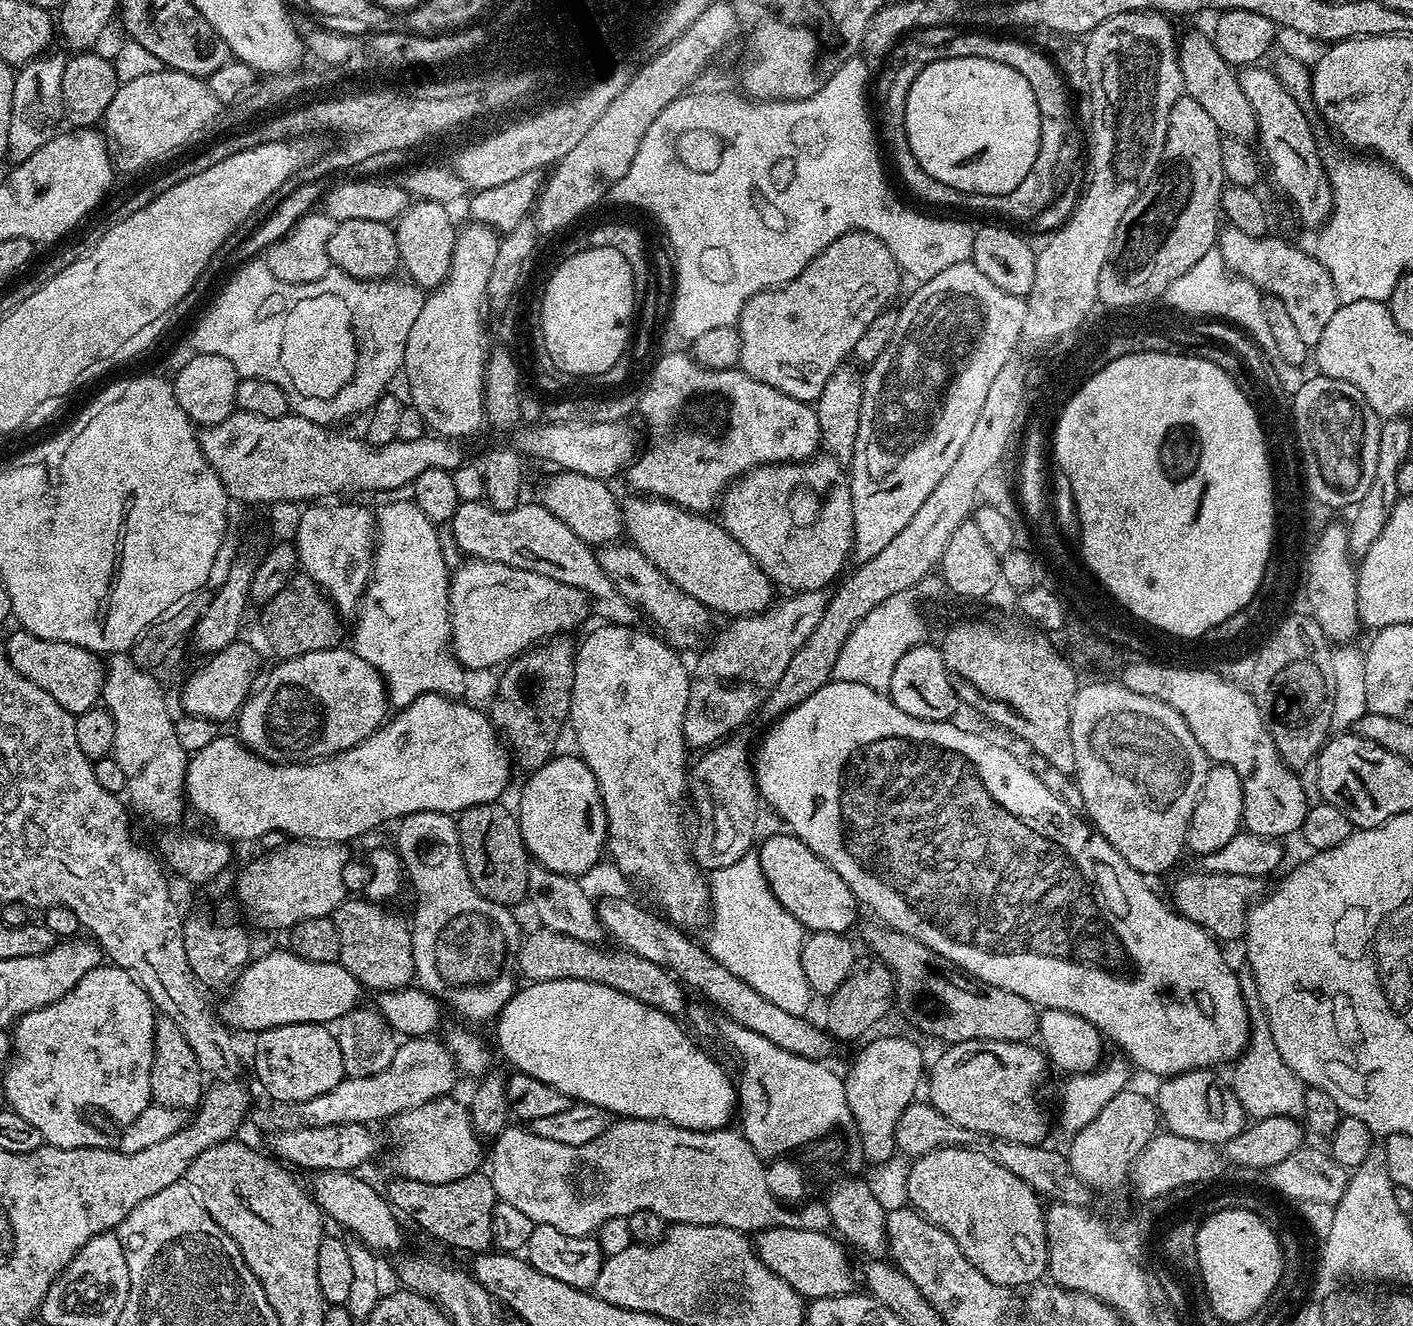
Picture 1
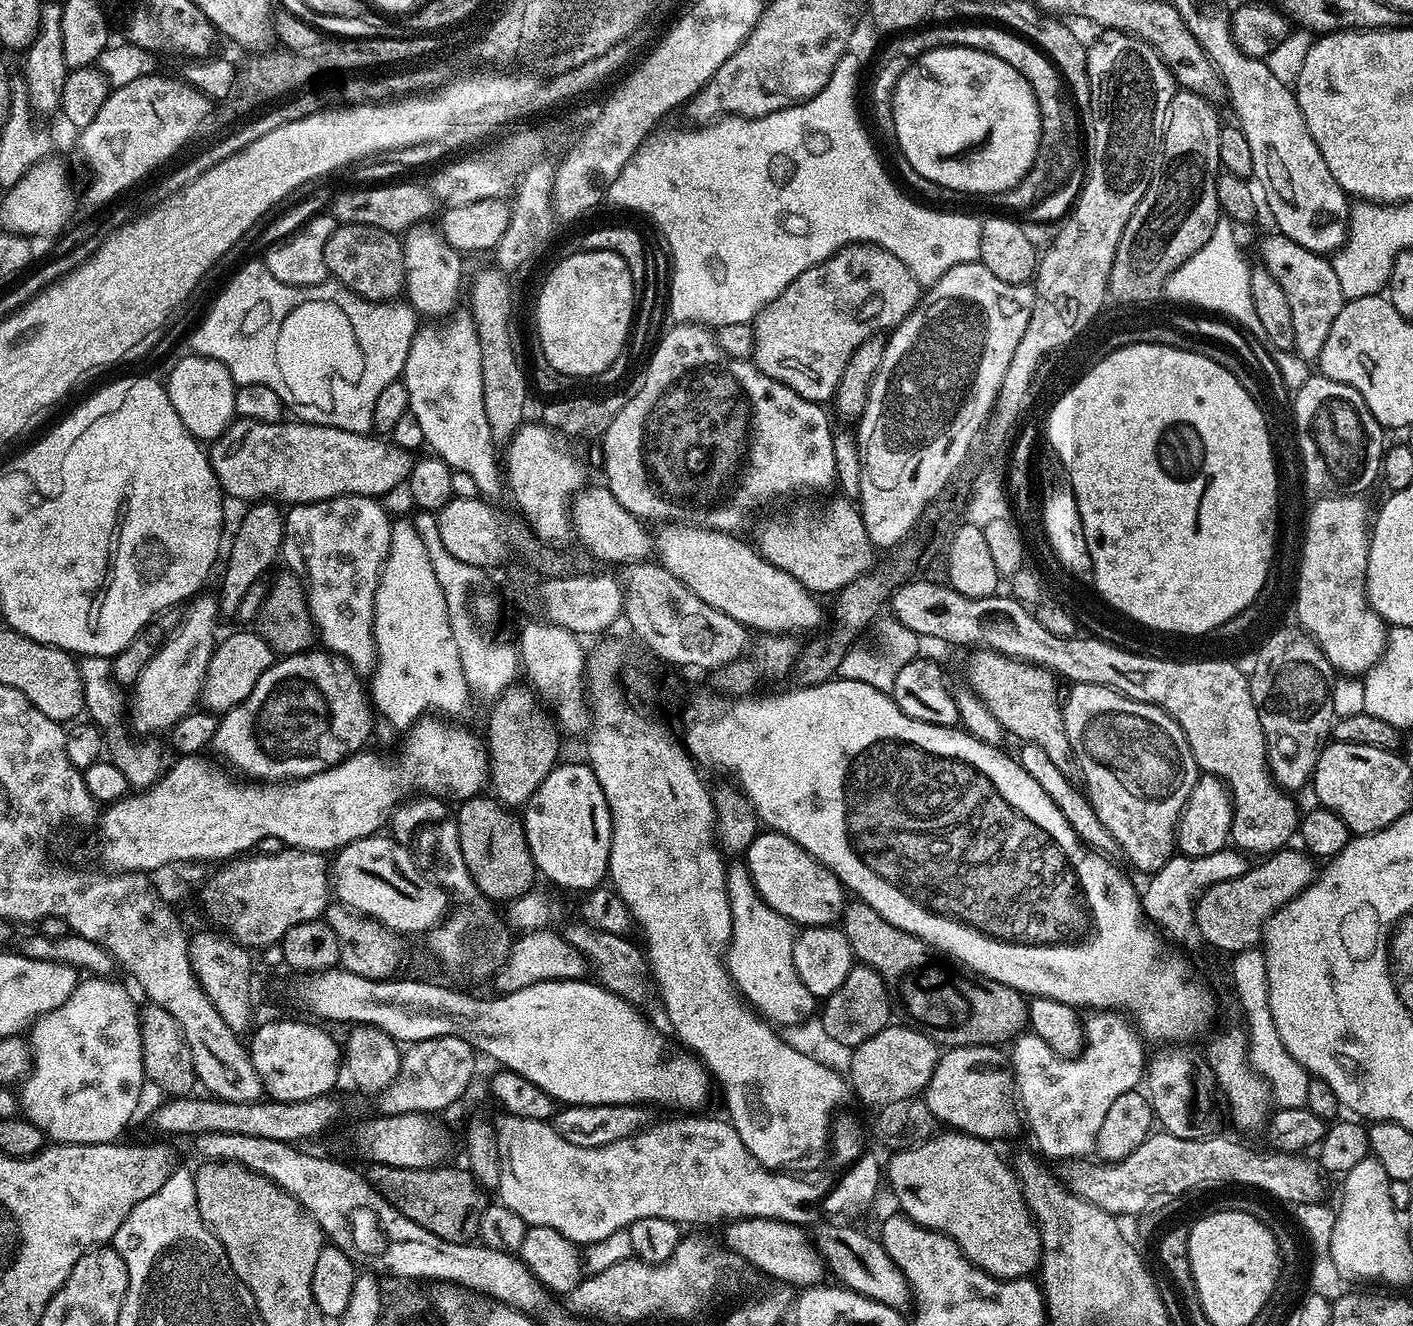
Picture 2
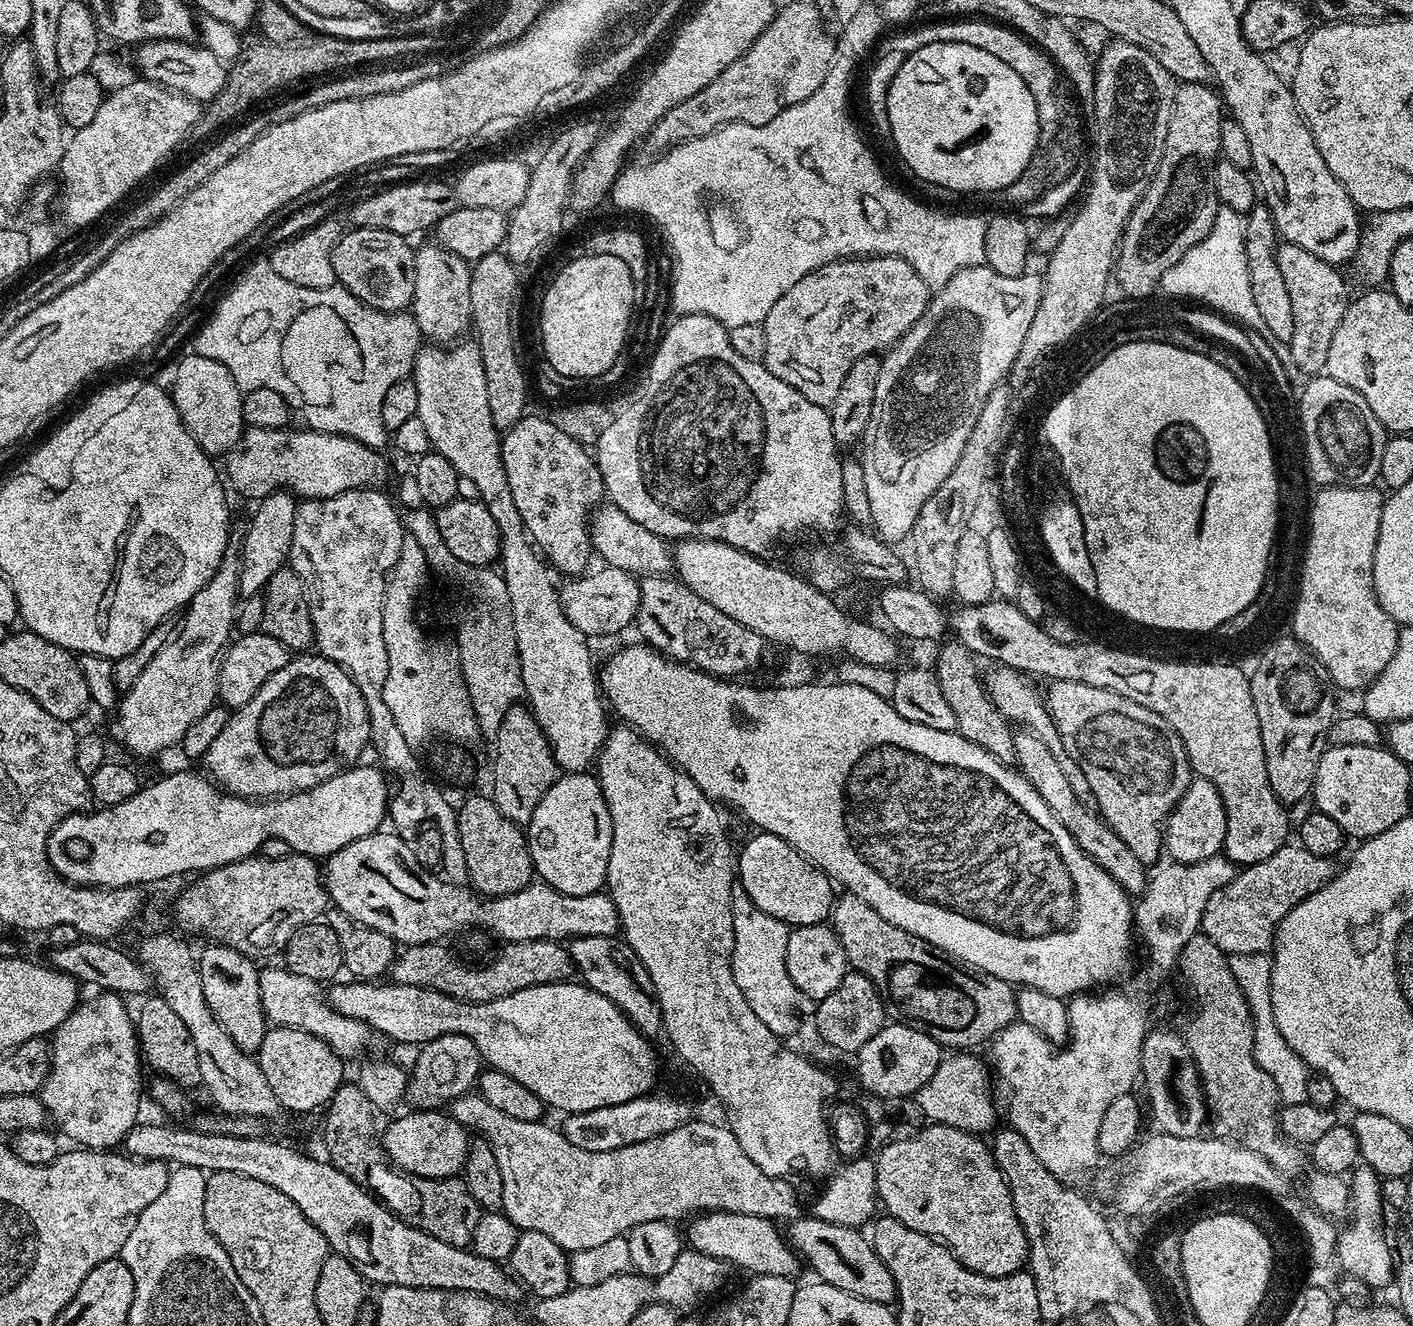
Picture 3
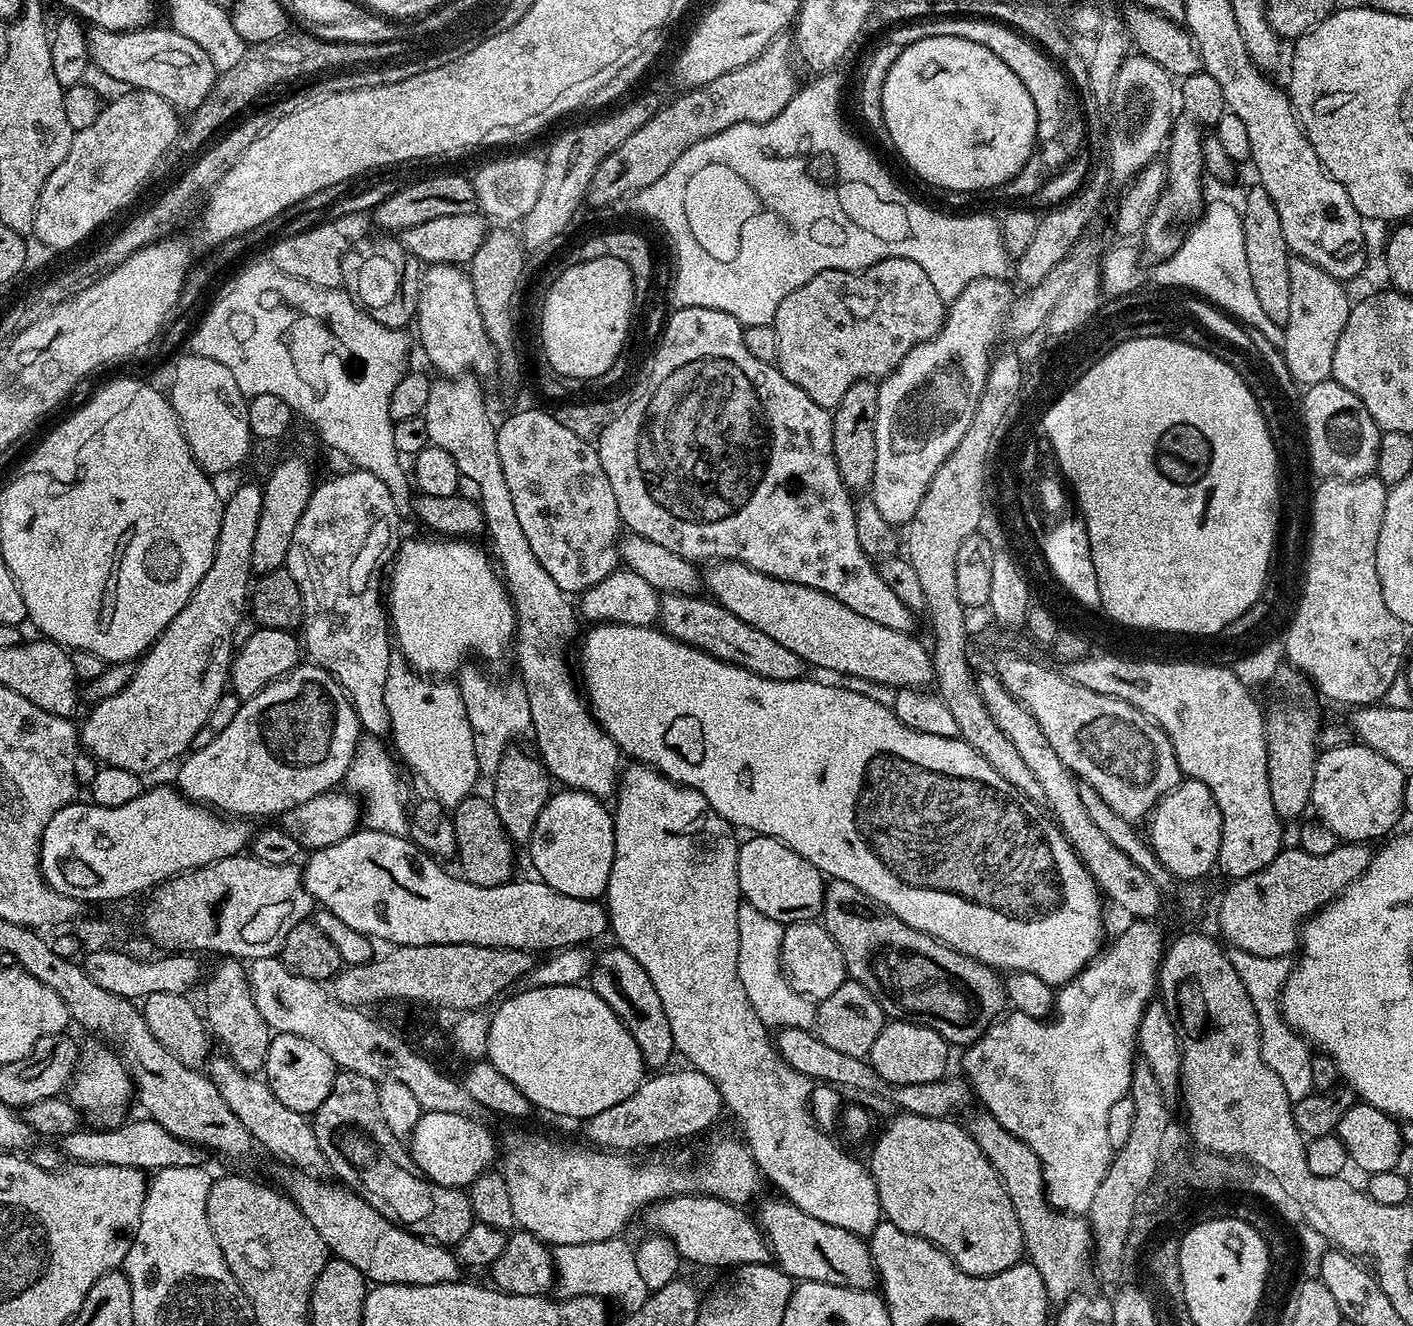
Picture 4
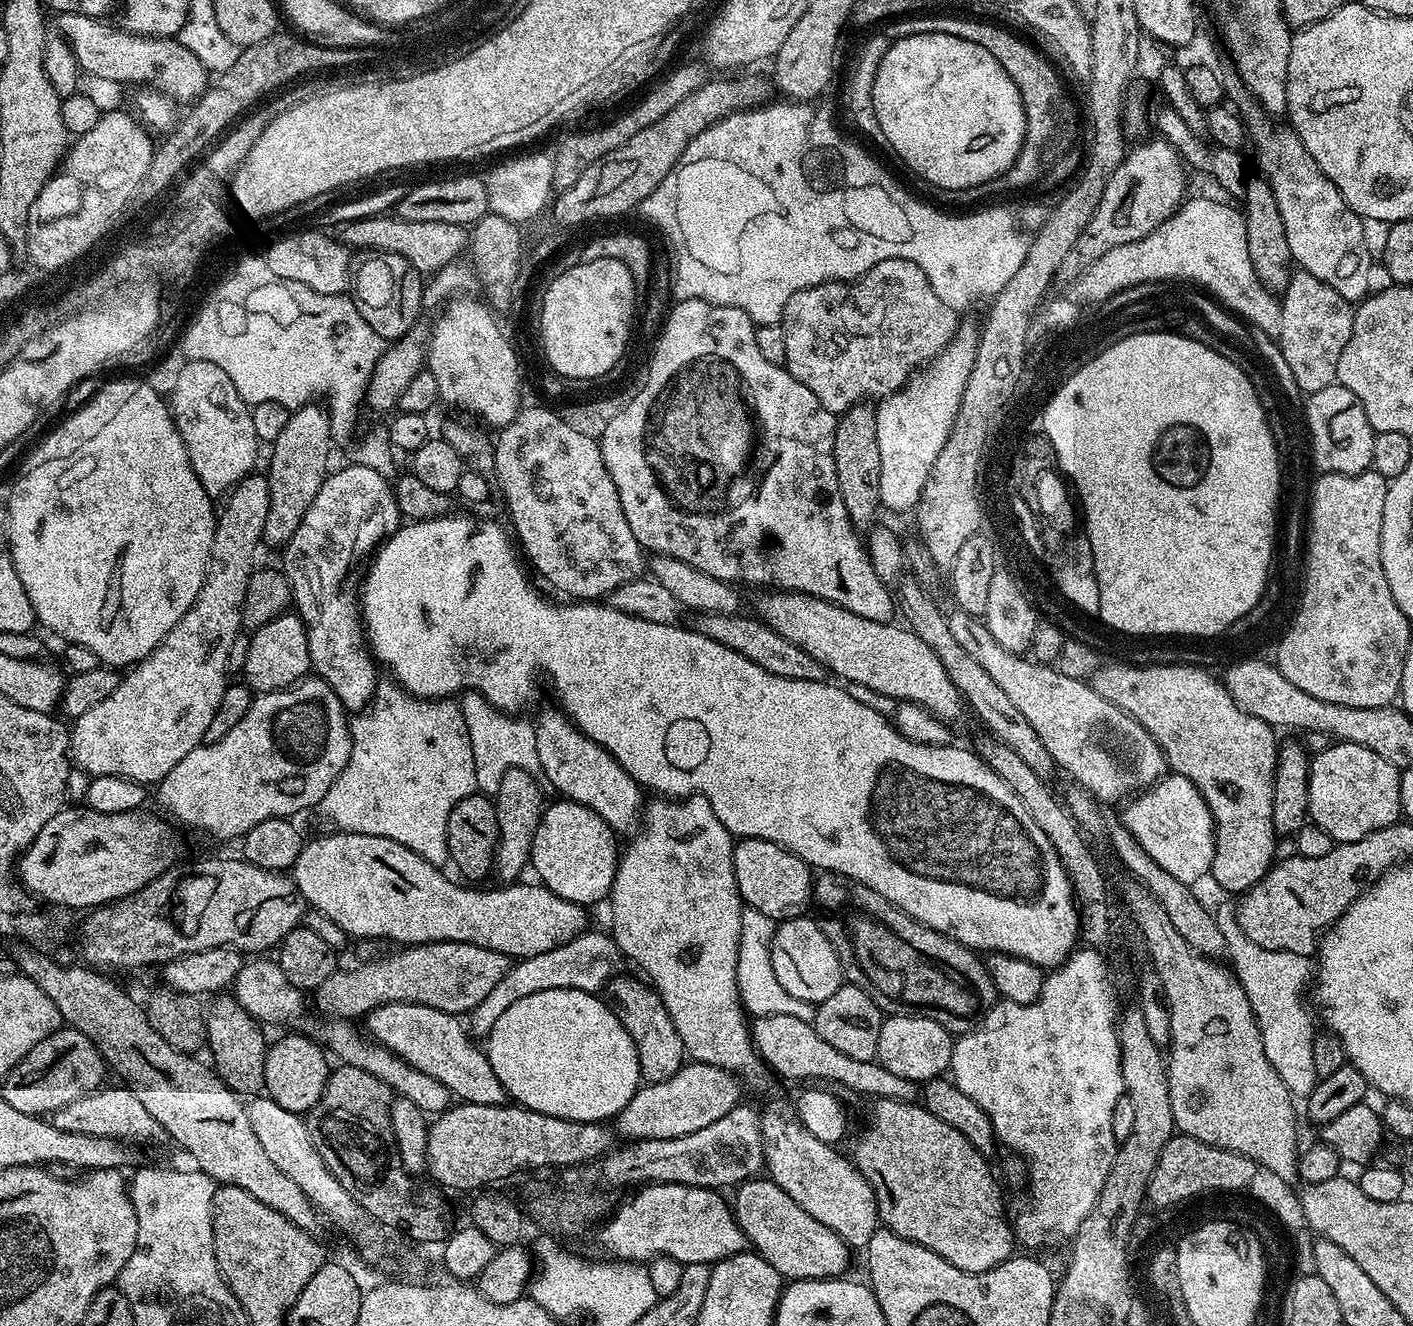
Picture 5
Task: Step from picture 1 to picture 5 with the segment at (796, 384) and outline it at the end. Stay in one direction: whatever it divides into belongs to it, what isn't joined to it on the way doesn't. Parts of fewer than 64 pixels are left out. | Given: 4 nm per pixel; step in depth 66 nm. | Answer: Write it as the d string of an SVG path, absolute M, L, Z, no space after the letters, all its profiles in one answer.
M886 258L886 262L878 262L878 266L859 280L825 280L823 284L798 290L786 302L782 325L786 338L783 367L826 410L839 414L861 402L879 402L904 387L909 376L922 369L956 337L958 314L934 294L934 286L930 286L926 274L914 262Z

